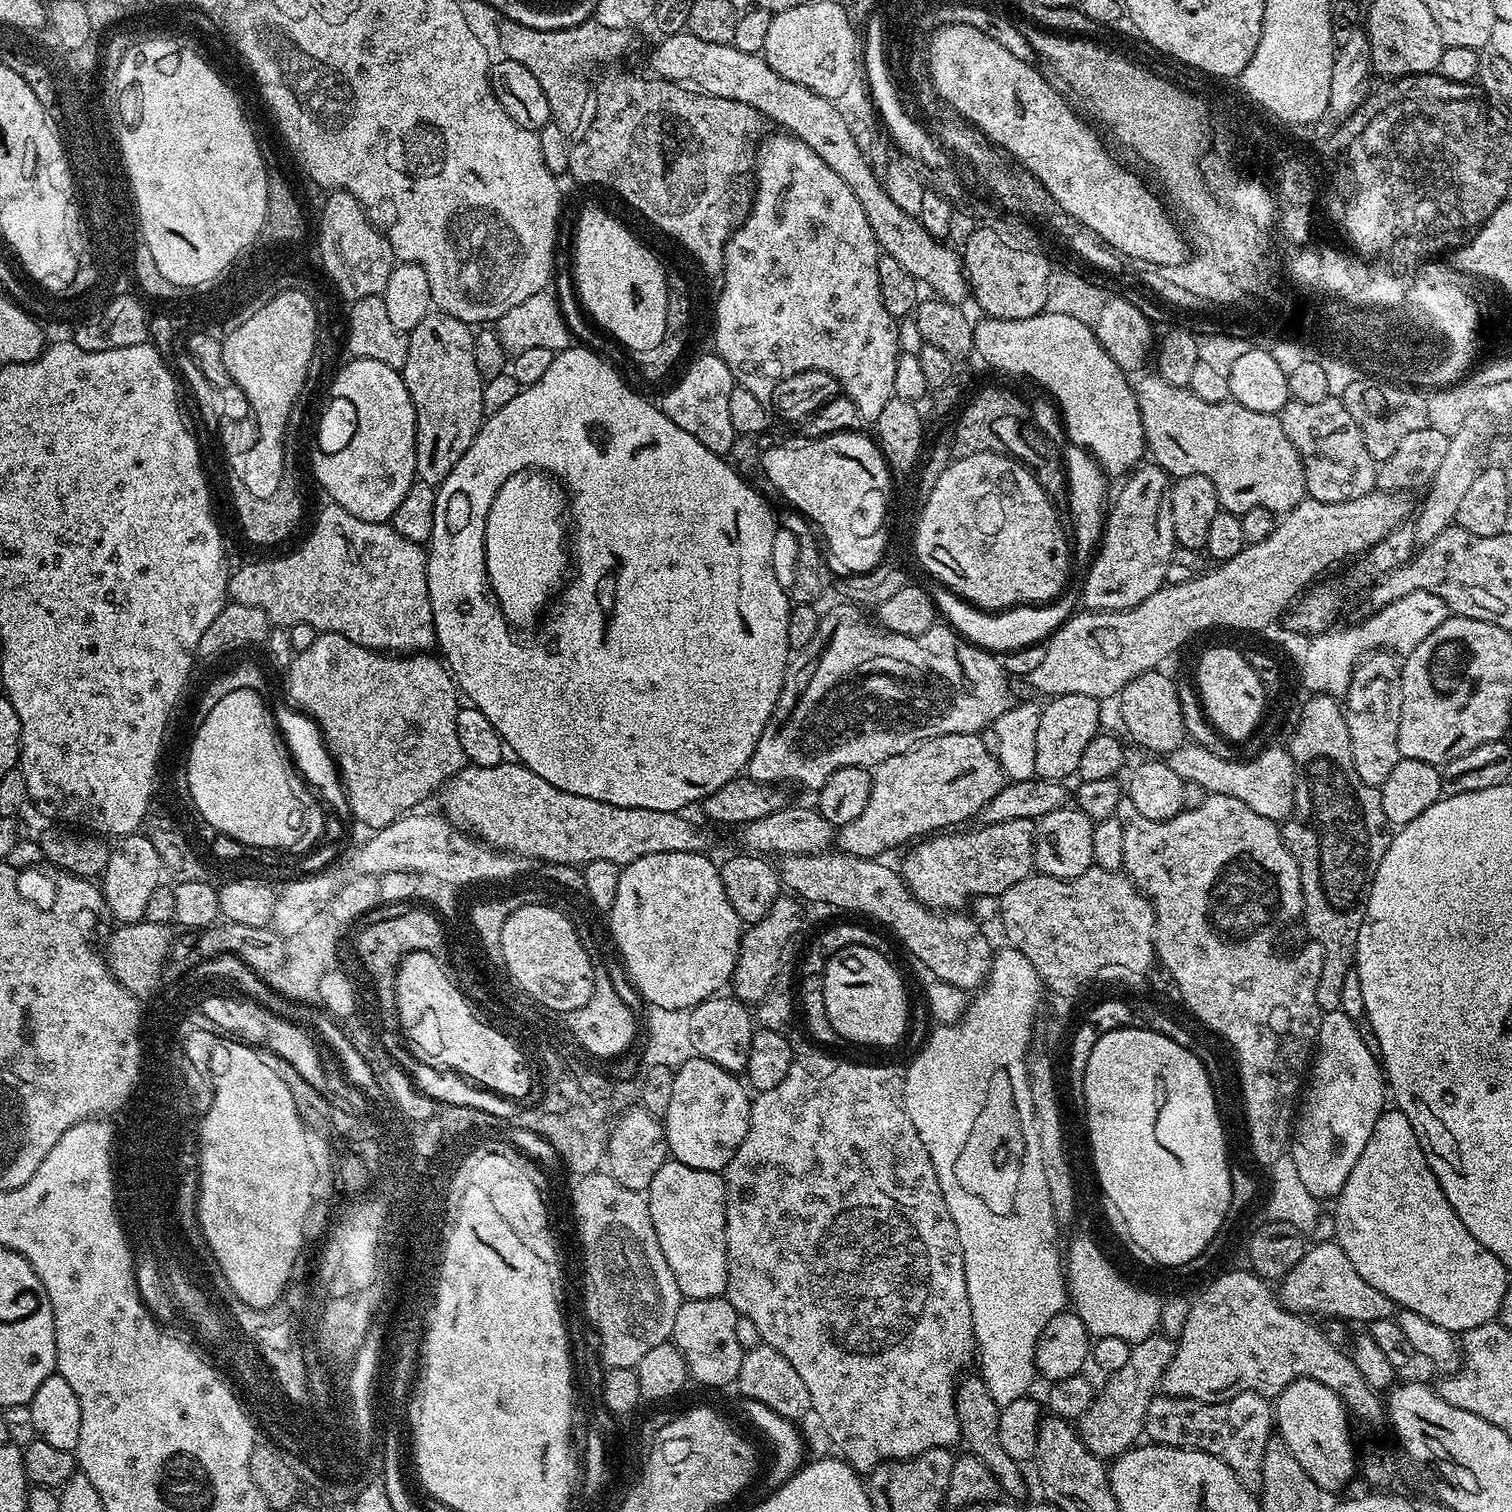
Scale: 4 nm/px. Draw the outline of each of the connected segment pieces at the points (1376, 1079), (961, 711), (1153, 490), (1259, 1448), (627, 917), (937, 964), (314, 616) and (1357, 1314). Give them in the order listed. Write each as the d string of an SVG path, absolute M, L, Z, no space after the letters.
M1342 1011L1321 1015L1315 1047L1306 1091L1290 1133L1290 1153L1303 1185L1314 1199L1325 1202L1339 1196L1358 1154L1370 1142L1374 1122L1386 1111L1386 1077L1377 1053L1362 1042L1356 1021Z
M851 602L838 603L840 604L821 615L818 631L810 638L809 645L789 655L787 670L784 672L783 688L779 692L779 700L772 712L772 720L763 730L758 746L754 746L754 754L746 769L746 775L752 780L773 786L783 785L785 783L783 780L789 780L792 784L801 784L804 788L819 790L826 782L826 778L830 778L834 770L842 770L842 766L875 769L876 765L886 762L886 758L894 758L894 754L908 752L917 744L923 744L925 740L933 740L946 734L979 733L981 729L993 724L1002 714L1006 714L1006 710L1012 708L1014 697L1012 697L1012 688L1008 685L1010 677L1005 672L1003 663L989 649L976 647L971 640L964 639L959 632L948 626L943 626L944 628L933 626L917 636L889 632L883 626L877 626L875 623L872 625L860 613L863 611L857 605Z
M1155 462L1141 463L1123 481L1125 484L1116 501L1115 496L1111 501L1104 532L1091 557L1092 565L1084 576L1082 604L1085 609L1093 612L1126 610L1138 606L1138 602L1146 602L1150 594L1165 587L1172 555L1178 552L1174 513L1170 511L1172 481L1167 470Z
M1243 1392L1225 1400L1223 1404L1207 1404L1181 1396L1157 1394L1150 1402L1150 1410L1146 1410L1144 1430L1149 1441L1171 1448L1198 1450L1218 1458L1222 1463L1228 1464L1230 1470L1234 1470L1248 1492L1256 1494L1262 1486L1262 1458L1266 1455L1266 1442L1270 1442L1274 1434L1274 1408L1269 1397L1260 1396L1257 1392Z
M667 852L666 854L646 854L646 858L638 858L634 862L623 865L618 878L618 894L614 897L612 911L606 916L609 926L612 927L612 940L616 943L621 958L624 959L624 968L628 971L633 986L648 999L649 1005L658 1007L665 1013L680 1011L683 1013L704 1000L716 996L723 989L720 987L731 981L736 969L736 959L740 953L742 921L738 918L738 914L734 914L734 906L730 906L730 898L726 898L726 890L722 886L719 867L715 863L712 865L707 860L708 858L707 855L699 852Z
M829 850L818 854L779 857L778 871L781 885L793 897L801 901L809 900L812 904L833 904L844 912L857 912L860 916L869 916L870 919L885 924L904 943L905 950L932 971L931 975L935 979L965 990L979 989L990 974L994 955L994 947L992 948L991 942L984 937L985 929L971 915L960 916L964 914L956 910L941 912L927 908L922 902L918 902L918 898L914 898L914 894L908 889L908 883L897 869L895 872L894 869L880 863L884 862L867 856L850 856L839 850Z
M328 502L321 510L308 541L297 552L289 556L280 556L277 560L256 560L253 564L244 564L240 569L233 571L228 578L228 595L235 603L246 606L258 606L268 615L269 621L276 626L291 626L293 624L309 624L316 628L317 633L333 632L350 638L358 646L368 648L372 652L385 654L424 654L437 647L436 627L434 626L434 610L430 606L430 590L428 589L428 553L423 547L398 534L392 528L391 523L371 524L362 522L362 518L354 518L350 510L342 510L342 506Z
M1335 1242L1317 1243L1315 1246L1309 1247L1305 1251L1304 1257L1298 1262L1298 1266L1294 1266L1294 1270L1287 1272L1283 1280L1279 1281L1278 1299L1288 1311L1307 1314L1312 1318L1324 1316L1323 1318L1335 1318L1345 1322L1353 1322L1352 1320L1371 1322L1391 1320L1394 1316L1392 1300L1386 1298L1386 1294L1382 1294L1382 1290L1374 1290L1374 1286L1370 1286L1370 1282L1366 1282L1366 1278L1362 1278L1362 1274L1358 1274L1358 1270L1354 1270L1354 1262L1350 1262L1350 1258L1346 1258L1342 1246Z

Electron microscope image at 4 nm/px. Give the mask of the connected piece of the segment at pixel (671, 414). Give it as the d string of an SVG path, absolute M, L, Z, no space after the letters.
M700 356L685 370L684 377L665 394L662 407L666 418L670 418L674 426L682 426L686 434L694 434L694 438L698 438L706 450L727 454L738 435L730 422L730 394L733 387L730 370L720 356Z

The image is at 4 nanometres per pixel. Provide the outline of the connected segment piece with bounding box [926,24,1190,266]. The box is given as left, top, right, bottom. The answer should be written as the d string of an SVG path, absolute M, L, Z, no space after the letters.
M946 25L937 28L932 37L926 55L928 73L937 97L941 101L944 99L953 108L953 113L979 128L993 145L1003 149L1025 172L1036 177L1076 221L1088 226L1113 251L1132 260L1178 266L1189 258L1189 241L1182 238L1181 225L1176 225L1171 214L1164 209L1165 201L1160 201L1144 185L1142 177L1123 168L1104 149L1103 142L1096 137L1097 129L1085 123L1081 113L1066 99L1065 93L1043 71L1040 73L1035 63L1027 64L1022 62L1022 58L1014 58L1010 50L998 46L994 38L986 38L982 30L974 30L974 26Z

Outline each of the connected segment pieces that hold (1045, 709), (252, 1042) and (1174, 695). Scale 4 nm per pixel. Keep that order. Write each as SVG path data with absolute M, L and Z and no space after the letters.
M1086 694L1054 696L1041 707L1038 718L1038 755L1034 757L1036 776L1039 779L1064 782L1069 779L1067 776L1076 776L1082 753L1101 731L1100 708L1101 701Z
M204 996L201 1001L198 1009L205 1021L224 1020L222 1032L225 1037L238 1040L241 1045L259 1051L273 1051L274 1054L290 1062L291 1066L294 1066L294 1069L306 1079L311 1079L318 1065L319 1068L323 1065L320 1052L316 1049L317 1041L313 1037L309 1036L303 1028L294 1026L294 1022L286 1022L286 1018L278 1018L278 1014L270 1014L270 1010L258 1006L258 1002L221 996Z
M1164 670L1138 674L1138 678L1131 680L1120 691L1118 703L1121 722L1148 754L1167 754L1185 743L1184 708L1180 705L1180 692Z

